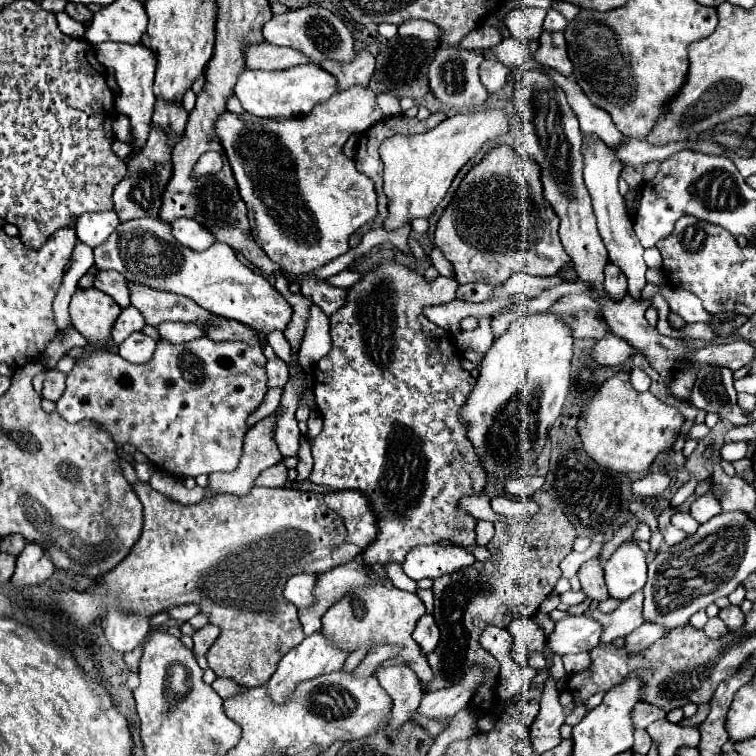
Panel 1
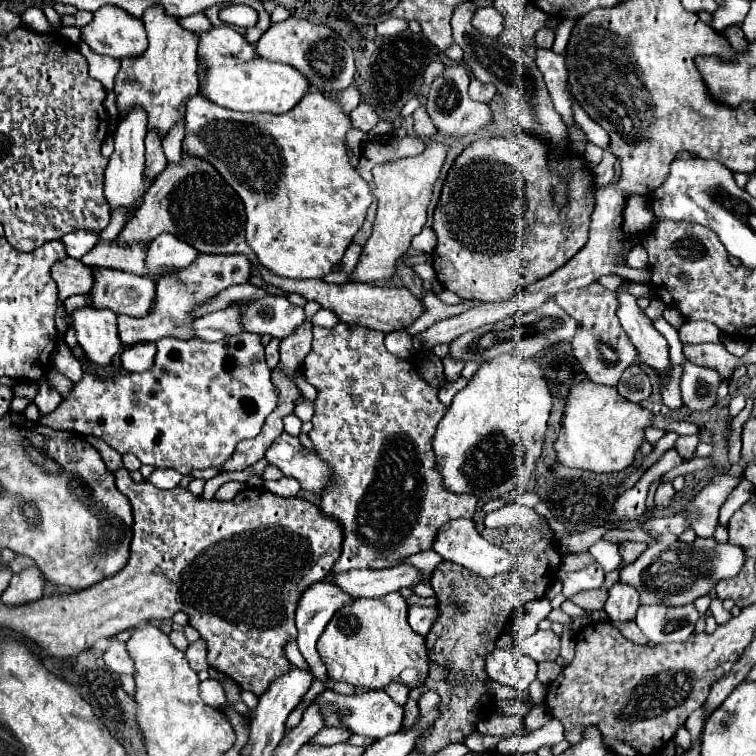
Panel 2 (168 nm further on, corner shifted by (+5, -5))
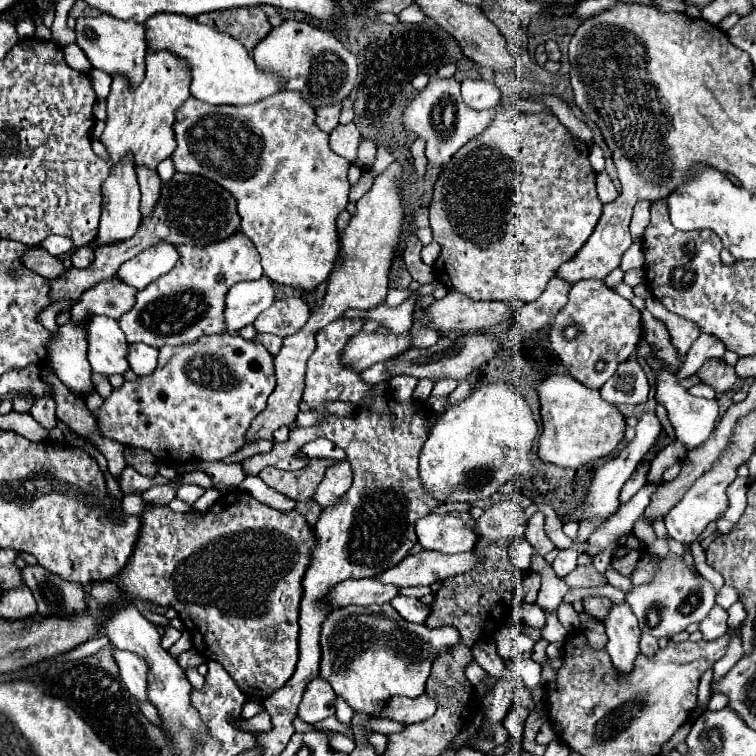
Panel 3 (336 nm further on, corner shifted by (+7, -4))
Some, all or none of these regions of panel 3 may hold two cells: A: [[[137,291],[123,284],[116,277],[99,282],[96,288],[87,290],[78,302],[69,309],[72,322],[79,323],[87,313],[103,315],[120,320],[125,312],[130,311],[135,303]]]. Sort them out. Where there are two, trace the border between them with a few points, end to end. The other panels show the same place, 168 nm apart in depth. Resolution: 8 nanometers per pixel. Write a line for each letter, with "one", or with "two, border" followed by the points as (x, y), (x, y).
A: one

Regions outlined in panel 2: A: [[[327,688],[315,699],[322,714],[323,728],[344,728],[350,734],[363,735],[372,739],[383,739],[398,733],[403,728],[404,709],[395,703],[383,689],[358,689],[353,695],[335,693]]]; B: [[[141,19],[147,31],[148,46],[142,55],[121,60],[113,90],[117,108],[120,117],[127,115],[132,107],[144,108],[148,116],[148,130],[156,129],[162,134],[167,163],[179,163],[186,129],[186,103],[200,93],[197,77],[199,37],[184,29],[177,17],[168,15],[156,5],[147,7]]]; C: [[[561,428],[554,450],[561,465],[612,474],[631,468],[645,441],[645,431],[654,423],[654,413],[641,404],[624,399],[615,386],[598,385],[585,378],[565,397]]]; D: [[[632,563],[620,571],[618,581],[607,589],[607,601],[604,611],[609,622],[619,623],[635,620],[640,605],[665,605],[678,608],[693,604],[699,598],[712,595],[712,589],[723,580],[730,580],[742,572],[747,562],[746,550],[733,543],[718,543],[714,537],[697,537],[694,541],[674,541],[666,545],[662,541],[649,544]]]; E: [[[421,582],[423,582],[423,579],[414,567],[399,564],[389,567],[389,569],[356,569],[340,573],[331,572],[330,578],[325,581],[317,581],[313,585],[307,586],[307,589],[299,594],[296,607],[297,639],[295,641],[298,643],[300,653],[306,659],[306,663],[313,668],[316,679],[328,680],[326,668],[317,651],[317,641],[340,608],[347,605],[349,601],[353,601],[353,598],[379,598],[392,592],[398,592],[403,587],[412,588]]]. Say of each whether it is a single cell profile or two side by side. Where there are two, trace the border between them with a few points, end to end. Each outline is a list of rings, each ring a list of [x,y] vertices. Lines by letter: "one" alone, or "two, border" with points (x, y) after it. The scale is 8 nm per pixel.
A: one
B: two, border (184, 118), (180, 118), (169, 129), (164, 138)
C: one
D: two, border (619, 580), (628, 582), (638, 592), (638, 601), (641, 604)
E: two, border (330, 578), (329, 580), (333, 584), (352, 598)

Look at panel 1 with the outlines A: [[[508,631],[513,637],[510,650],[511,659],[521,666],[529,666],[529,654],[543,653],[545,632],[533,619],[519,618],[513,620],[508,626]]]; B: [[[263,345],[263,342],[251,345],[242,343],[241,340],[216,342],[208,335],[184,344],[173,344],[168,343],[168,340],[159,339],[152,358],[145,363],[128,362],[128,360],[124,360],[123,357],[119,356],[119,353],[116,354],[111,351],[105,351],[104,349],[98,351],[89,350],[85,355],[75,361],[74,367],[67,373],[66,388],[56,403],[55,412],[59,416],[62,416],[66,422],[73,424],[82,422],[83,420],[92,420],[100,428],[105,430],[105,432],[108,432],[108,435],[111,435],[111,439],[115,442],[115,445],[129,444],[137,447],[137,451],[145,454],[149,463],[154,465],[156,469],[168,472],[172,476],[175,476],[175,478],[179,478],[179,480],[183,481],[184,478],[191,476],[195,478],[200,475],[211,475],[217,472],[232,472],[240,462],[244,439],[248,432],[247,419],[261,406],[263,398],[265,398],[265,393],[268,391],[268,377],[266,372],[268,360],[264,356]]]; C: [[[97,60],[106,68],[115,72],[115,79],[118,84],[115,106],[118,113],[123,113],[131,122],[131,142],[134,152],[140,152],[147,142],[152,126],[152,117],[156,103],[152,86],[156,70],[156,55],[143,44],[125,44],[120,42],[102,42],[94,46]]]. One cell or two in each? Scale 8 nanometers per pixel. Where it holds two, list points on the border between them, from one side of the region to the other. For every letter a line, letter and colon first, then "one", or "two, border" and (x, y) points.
A: one
B: one
C: one

